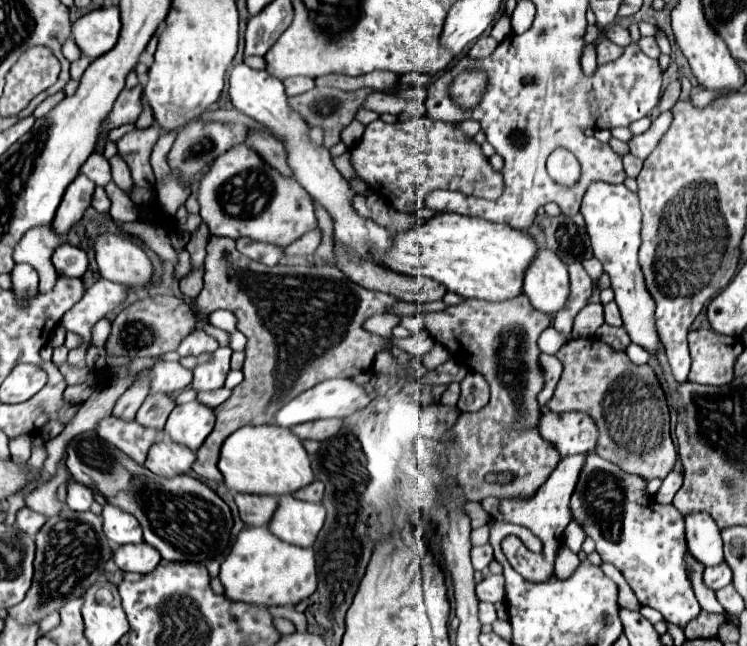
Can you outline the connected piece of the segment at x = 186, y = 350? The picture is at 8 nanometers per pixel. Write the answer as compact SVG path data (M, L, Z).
M196 329L180 343L178 353L180 357L186 357L186 355L200 355L206 351L216 351L216 349L218 349L218 341L210 337L208 333L204 333L202 329Z

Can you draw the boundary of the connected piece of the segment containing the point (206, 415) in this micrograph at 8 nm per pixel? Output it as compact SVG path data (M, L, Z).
M198 401L176 405L170 413L164 431L174 443L180 443L192 451L204 443L214 427L214 411Z

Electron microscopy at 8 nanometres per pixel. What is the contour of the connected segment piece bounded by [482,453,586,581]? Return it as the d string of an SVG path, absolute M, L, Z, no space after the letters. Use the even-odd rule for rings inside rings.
M572 455L568 459L562 459L560 465L552 471L552 475L548 477L546 483L542 483L538 487L538 491L532 497L508 497L508 499L496 499L496 497L486 497L482 501L482 505L486 507L486 513L494 519L494 521L504 521L504 523L514 523L514 525L522 525L528 527L540 541L542 547L546 551L546 561L548 567L542 567L542 577L530 577L532 581L544 581L548 579L548 575L552 575L554 571L554 557L556 551L562 545L562 537L564 537L564 529L568 527L568 523L572 521L572 513L568 511L568 503L572 497L572 491L576 489L576 479L580 477L580 471L584 469L584 455Z

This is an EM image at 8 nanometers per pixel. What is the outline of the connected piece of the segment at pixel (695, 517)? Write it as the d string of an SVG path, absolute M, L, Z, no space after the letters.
M702 511L692 513L692 515L684 515L684 525L686 525L688 551L700 563L716 565L716 563L724 561L720 529L710 515L704 515Z

